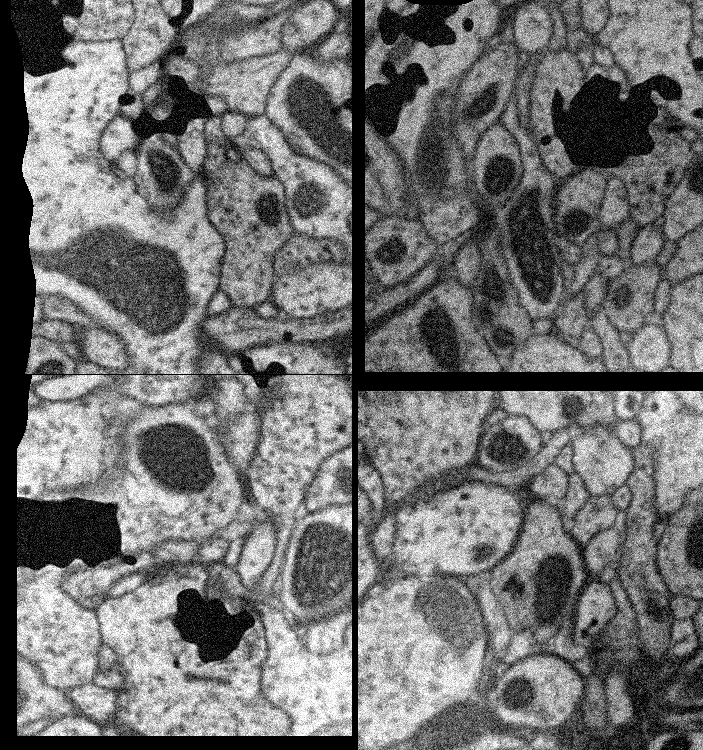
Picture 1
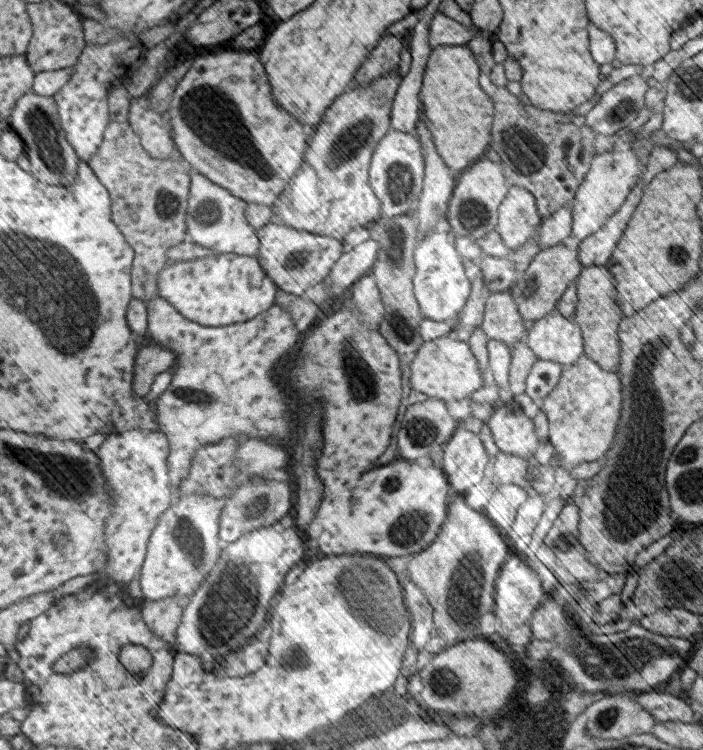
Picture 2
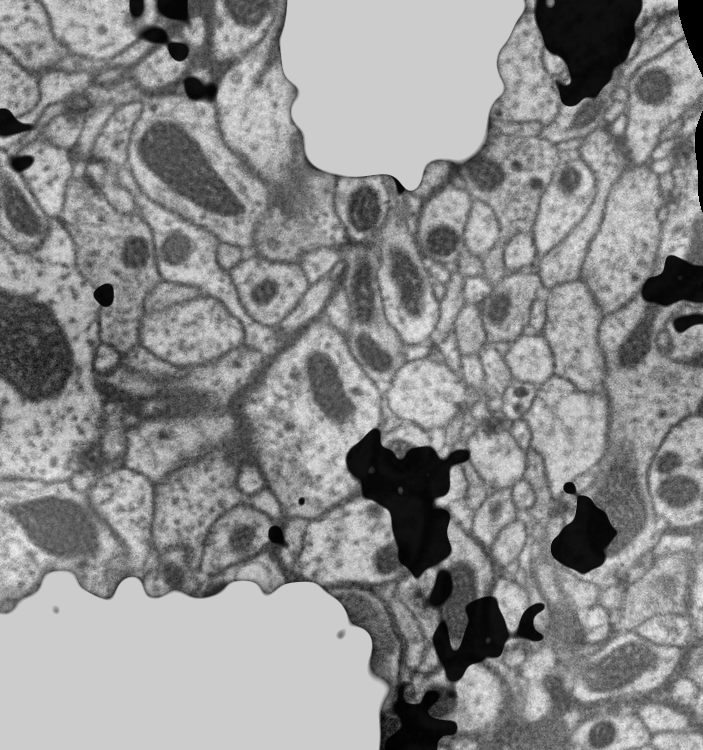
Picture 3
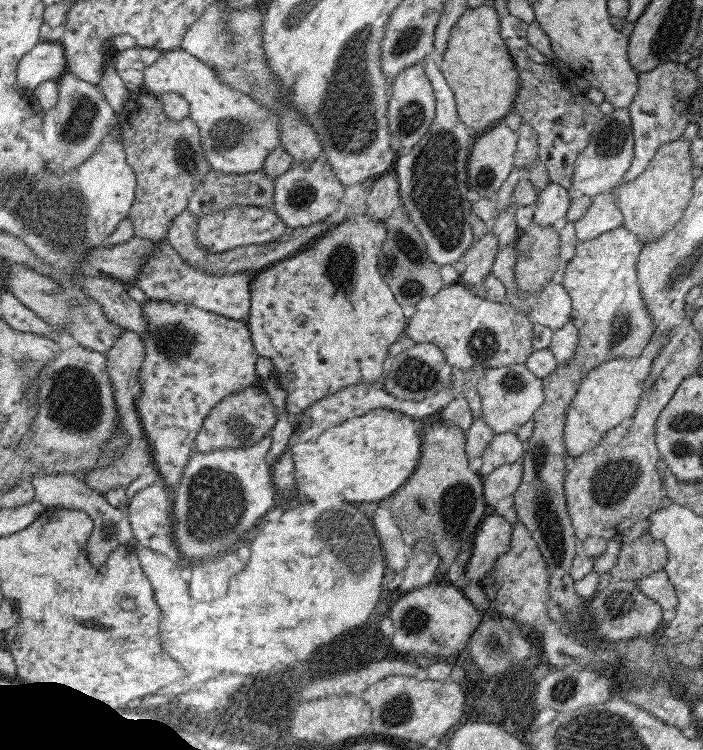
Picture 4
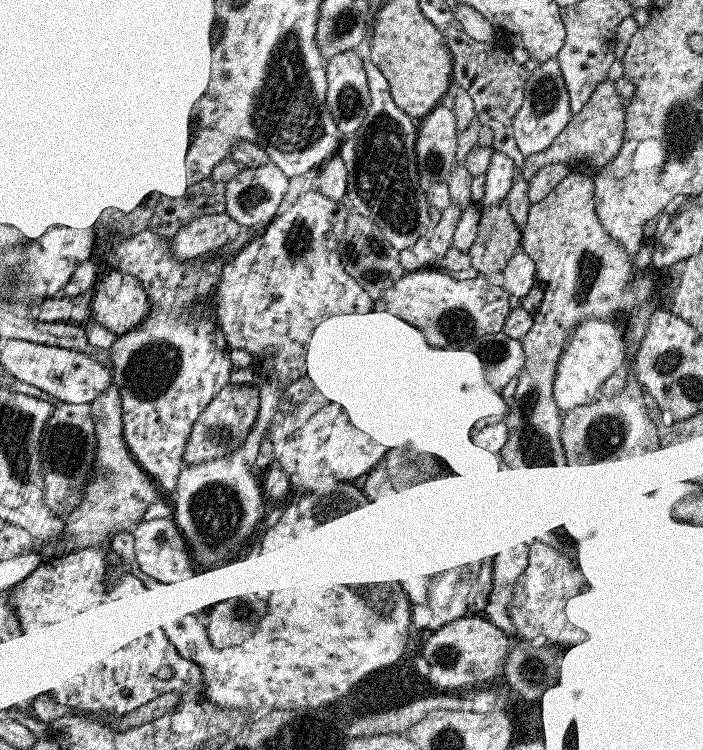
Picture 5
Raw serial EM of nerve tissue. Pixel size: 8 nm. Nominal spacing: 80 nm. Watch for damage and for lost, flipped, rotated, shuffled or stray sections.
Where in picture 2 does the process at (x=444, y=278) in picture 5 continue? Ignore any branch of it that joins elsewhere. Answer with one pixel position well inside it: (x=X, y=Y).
(x=447, y=370)

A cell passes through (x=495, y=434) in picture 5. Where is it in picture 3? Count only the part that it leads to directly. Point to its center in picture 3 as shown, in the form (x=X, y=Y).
(x=510, y=545)

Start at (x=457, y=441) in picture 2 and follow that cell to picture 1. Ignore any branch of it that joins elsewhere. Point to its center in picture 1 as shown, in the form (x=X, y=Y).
(x=553, y=481)

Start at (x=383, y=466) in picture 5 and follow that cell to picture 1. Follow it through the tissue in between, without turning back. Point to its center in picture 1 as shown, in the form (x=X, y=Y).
(x=501, y=634)

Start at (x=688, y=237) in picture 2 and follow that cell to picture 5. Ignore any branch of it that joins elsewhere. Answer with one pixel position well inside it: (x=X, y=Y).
(x=592, y=138)

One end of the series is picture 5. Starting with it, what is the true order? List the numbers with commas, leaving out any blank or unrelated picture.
5, 4, 1, 3, 2

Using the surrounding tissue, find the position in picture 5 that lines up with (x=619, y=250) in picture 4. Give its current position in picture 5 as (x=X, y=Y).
(x=571, y=200)

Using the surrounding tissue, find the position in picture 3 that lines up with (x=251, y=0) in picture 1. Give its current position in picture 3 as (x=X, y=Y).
(x=104, y=50)

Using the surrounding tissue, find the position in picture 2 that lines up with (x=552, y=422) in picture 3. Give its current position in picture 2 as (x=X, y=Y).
(x=576, y=407)

